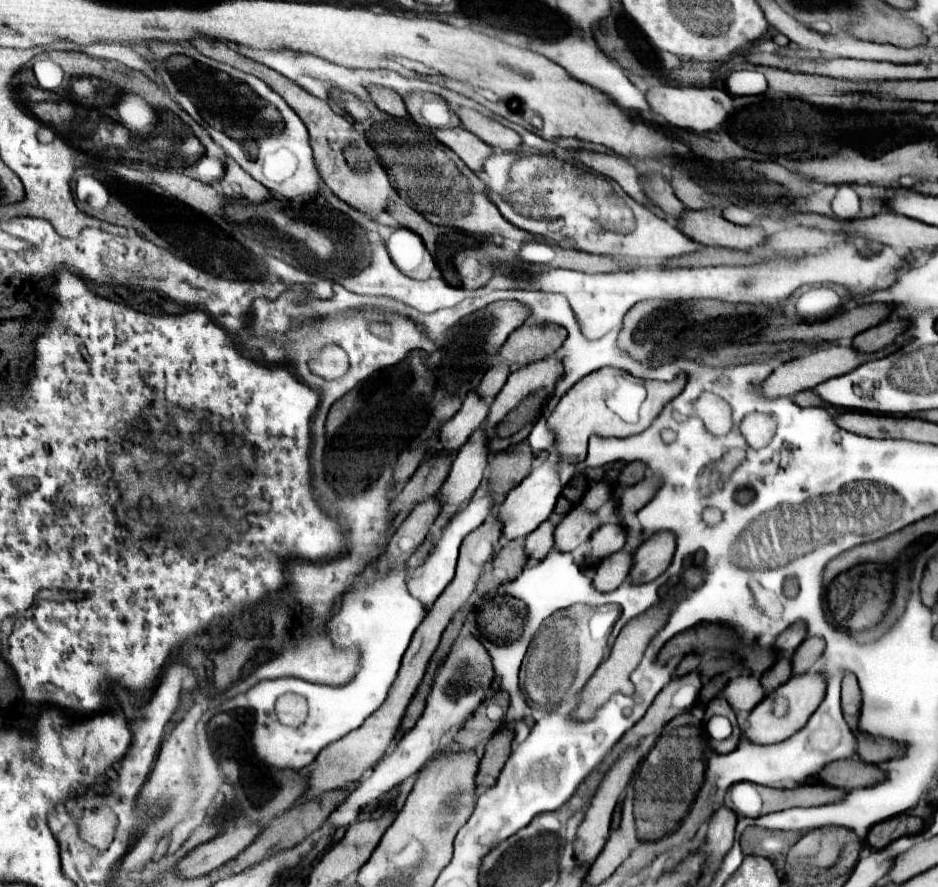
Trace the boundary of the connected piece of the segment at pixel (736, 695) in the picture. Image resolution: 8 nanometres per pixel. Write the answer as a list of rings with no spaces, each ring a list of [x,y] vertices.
[[[741,675],[737,679],[731,679],[723,691],[723,697],[729,701],[729,705],[743,711],[753,711],[765,695],[767,691],[763,689],[757,675]]]

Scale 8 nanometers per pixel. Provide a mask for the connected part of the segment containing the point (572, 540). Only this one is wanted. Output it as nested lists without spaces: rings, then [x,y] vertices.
[[[579,505],[579,507],[571,509],[563,517],[563,521],[557,525],[557,529],[555,529],[555,545],[561,551],[573,551],[579,545],[583,545],[585,541],[589,541],[593,531],[599,529],[599,525],[601,525],[599,515]]]

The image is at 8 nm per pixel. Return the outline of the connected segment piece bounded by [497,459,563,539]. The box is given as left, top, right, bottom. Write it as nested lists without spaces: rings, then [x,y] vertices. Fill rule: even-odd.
[[[547,459],[543,465],[535,467],[515,489],[509,491],[503,505],[497,509],[497,517],[503,521],[503,535],[507,539],[525,539],[535,531],[555,509],[557,497],[561,495],[561,465],[559,459]]]

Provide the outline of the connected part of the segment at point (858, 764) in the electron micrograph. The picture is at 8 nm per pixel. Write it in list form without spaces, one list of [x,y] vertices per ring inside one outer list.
[[[843,759],[827,765],[819,779],[825,785],[831,787],[843,787],[843,789],[865,789],[871,785],[877,785],[883,781],[887,773],[879,765],[865,763],[861,759]]]

